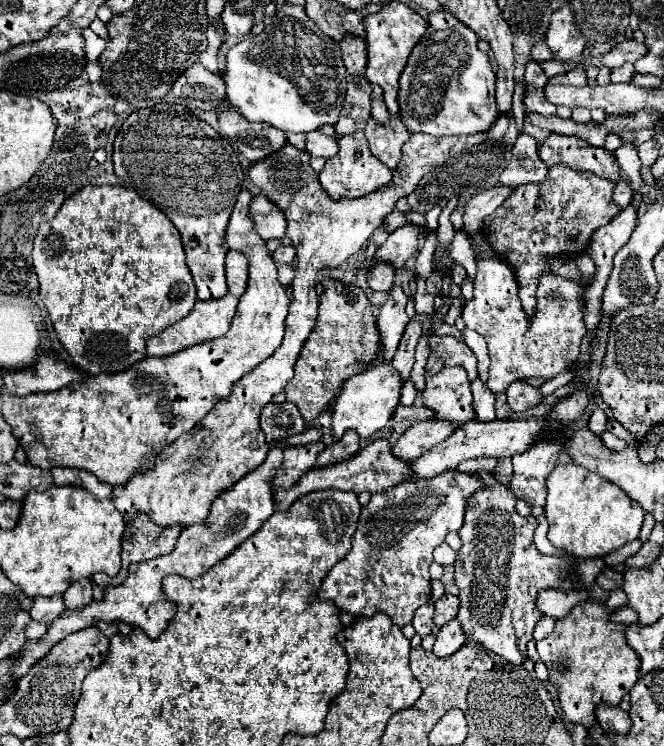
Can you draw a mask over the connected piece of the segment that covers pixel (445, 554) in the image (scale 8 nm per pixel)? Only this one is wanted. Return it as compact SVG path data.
M444 542L440 544L436 550L434 550L434 562L442 564L442 566L452 566L454 564L454 558L456 558L456 552Z

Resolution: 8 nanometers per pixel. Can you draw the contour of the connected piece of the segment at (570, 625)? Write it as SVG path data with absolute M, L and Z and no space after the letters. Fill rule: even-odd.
M586 600L582 604L576 604L568 616L556 620L554 630L544 640L536 642L540 660L546 664L548 672L550 672L548 674L550 684L552 684L552 678L558 678L558 698L560 698L560 706L564 710L564 716L570 722L582 724L584 728L592 728L596 724L596 718L594 718L596 704L600 704L604 700L604 704L608 704L608 706L618 706L622 696L628 694L628 690L638 680L640 656L636 654L636 650L632 650L626 644L626 626L612 622L610 614L612 612L604 606L604 602Z

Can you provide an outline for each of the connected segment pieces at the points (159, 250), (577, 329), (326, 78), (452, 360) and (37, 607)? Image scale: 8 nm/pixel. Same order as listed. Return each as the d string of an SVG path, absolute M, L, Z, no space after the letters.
M86 186L82 190L78 190L76 194L72 194L64 206L60 208L60 212L56 214L54 220L44 222L44 226L40 226L38 236L34 240L34 270L40 282L40 298L44 300L50 320L54 324L54 330L58 334L58 340L62 342L62 346L66 348L66 352L72 356L72 360L76 362L76 366L88 374L104 374L104 372L122 372L128 366L132 366L134 362L144 360L146 356L146 340L150 336L160 334L164 328L180 322L184 316L190 314L194 302L196 302L196 286L192 282L192 274L186 266L186 258L184 258L184 250L182 250L182 242L180 242L180 234L176 230L176 226L172 226L172 222L150 202L146 202L144 198L140 198L132 188L124 188L124 186Z
M494 258L484 259L482 262L478 260L478 274L476 274L476 282L474 282L474 300L464 304L462 320L466 322L466 328L476 330L488 342L490 378L488 378L486 386L494 394L506 392L506 388L514 380L534 378L534 376L542 376L542 378L550 380L558 372L576 364L578 354L580 354L580 342L584 338L584 320L582 320L582 310L580 310L580 306L582 306L580 294L582 292L584 292L584 286L580 286L576 282L570 282L570 280L554 276L554 274L542 274L538 292L536 292L536 298L538 298L536 314L532 318L528 318L522 310L522 304L518 298L518 286L516 286L511 268Z
M284 2L276 18L264 28L262 34L246 36L228 52L228 70L224 76L226 98L250 122L266 122L282 132L314 132L324 124L336 124L344 106L346 70L338 42L332 42L304 12L304 6Z
M434 336L430 338L430 348L432 352L444 360L446 366L462 366L468 372L470 382L474 382L478 378L478 370L476 370L476 356L474 352L462 344L458 338L452 336Z
M50 596L50 598L34 598L34 606L30 610L32 620L44 622L44 624L52 624L60 612L64 610L64 600L62 596Z

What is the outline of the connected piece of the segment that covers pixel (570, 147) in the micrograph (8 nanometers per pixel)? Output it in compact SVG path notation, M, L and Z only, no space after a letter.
M552 132L544 142L540 142L538 156L548 168L564 164L572 170L592 172L612 182L620 178L620 166L612 152L604 148L592 148L588 142L576 136L562 136Z

